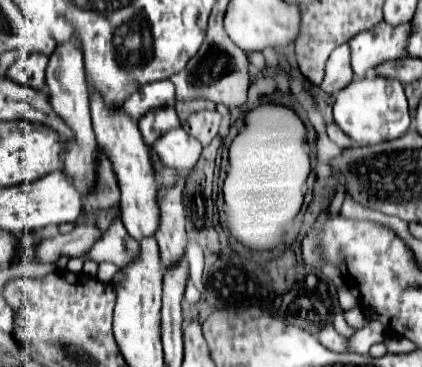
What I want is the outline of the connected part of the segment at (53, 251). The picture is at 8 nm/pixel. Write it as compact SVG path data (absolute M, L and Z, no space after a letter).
M77 225L67 235L57 235L43 239L39 245L31 247L29 253L37 263L55 263L61 257L79 257L89 251L89 247L101 237L101 231L91 225Z

